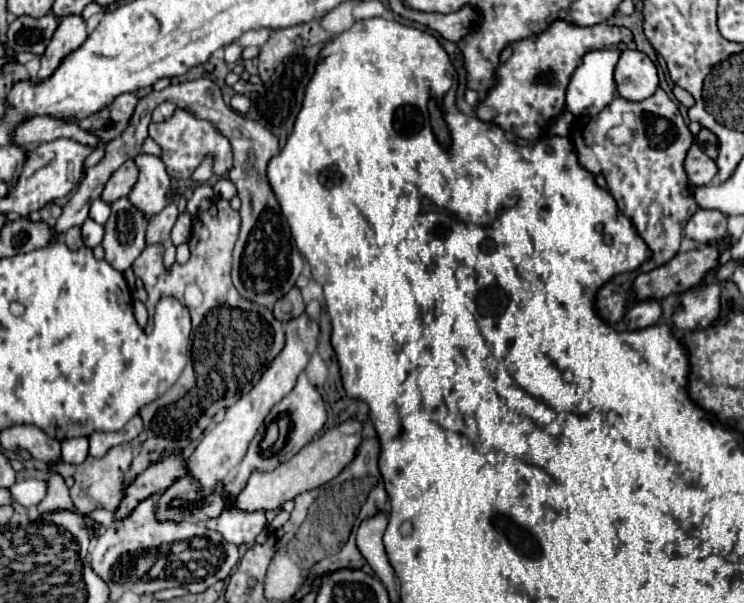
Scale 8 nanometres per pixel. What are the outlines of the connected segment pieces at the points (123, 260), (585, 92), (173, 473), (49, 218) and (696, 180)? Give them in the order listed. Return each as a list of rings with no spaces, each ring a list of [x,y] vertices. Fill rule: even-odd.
[[[129,198],[115,200],[111,204],[111,216],[105,222],[105,236],[101,244],[105,260],[113,268],[125,272],[145,248],[145,230],[145,214],[137,210]]]
[[[589,50],[581,58],[579,66],[571,74],[567,86],[567,110],[573,116],[595,116],[601,112],[617,94],[617,84],[613,78],[613,70],[619,62],[619,52],[615,50]]]
[[[179,454],[167,456],[165,460],[151,464],[145,472],[141,472],[141,476],[137,476],[133,484],[129,484],[129,488],[125,488],[125,496],[117,510],[117,518],[127,516],[147,496],[159,494],[161,490],[169,488],[169,484],[181,474],[181,470],[183,470],[183,462]]]
[[[47,204],[45,208],[41,208],[37,212],[31,212],[27,218],[31,222],[45,222],[45,224],[53,226],[55,220],[57,220],[57,216],[61,216],[61,208],[57,204]]]
[[[693,142],[685,156],[685,174],[693,186],[705,186],[717,174],[717,164],[703,152],[703,148]]]

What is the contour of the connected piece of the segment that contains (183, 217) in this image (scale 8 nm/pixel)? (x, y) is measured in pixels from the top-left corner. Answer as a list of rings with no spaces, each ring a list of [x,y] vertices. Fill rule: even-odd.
[[[189,212],[179,214],[179,220],[175,222],[175,228],[173,228],[173,232],[171,232],[173,244],[175,244],[175,246],[185,244],[187,238],[189,238],[189,232],[191,232],[191,216],[189,216]]]

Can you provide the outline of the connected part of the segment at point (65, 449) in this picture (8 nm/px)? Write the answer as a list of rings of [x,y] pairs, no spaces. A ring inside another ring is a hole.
[[[69,438],[61,442],[61,458],[63,462],[81,464],[89,454],[89,440],[87,438]]]

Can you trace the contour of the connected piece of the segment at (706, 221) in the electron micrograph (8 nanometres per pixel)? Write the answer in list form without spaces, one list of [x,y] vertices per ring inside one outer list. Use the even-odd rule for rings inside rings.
[[[699,208],[687,222],[685,234],[699,244],[713,244],[727,236],[727,216],[719,210]],[[719,224],[719,226],[717,226]]]

